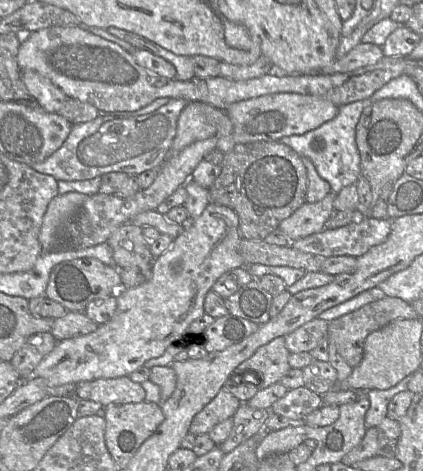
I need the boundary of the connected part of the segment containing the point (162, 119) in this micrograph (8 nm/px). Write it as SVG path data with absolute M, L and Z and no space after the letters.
M171 98L167 104L145 115L114 118L100 114L89 122L73 124L62 146L32 167L57 181L89 180L110 172L138 176L146 170L158 169L169 157L179 115L188 102Z

